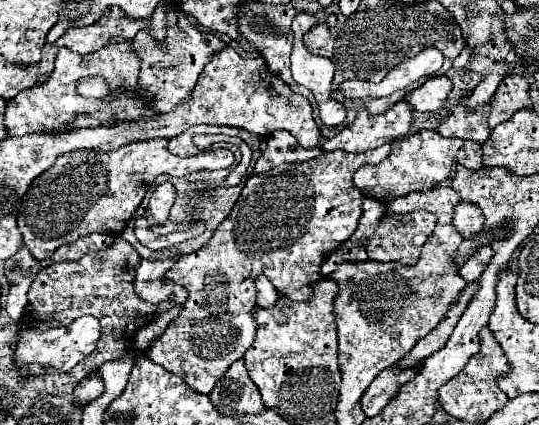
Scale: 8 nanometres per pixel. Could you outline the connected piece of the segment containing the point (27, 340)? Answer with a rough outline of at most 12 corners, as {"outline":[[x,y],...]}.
{"outline":[[99,321],[23,331],[17,367],[71,371],[95,351]]}

